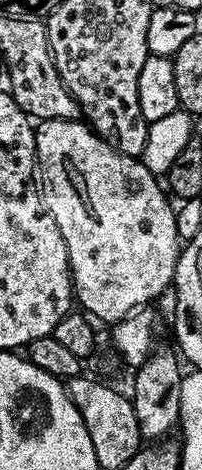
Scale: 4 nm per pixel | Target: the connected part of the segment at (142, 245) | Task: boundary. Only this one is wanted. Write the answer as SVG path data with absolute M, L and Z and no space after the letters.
M69 118L39 121L34 139L36 166L40 171L40 193L68 248L72 294L77 305L79 302L83 306L79 307L99 323L113 324L125 314L150 304L157 294L165 290L167 293L174 280L180 239L176 210L174 206L170 207L171 199L163 183L148 170L141 158L112 149L85 121Z

